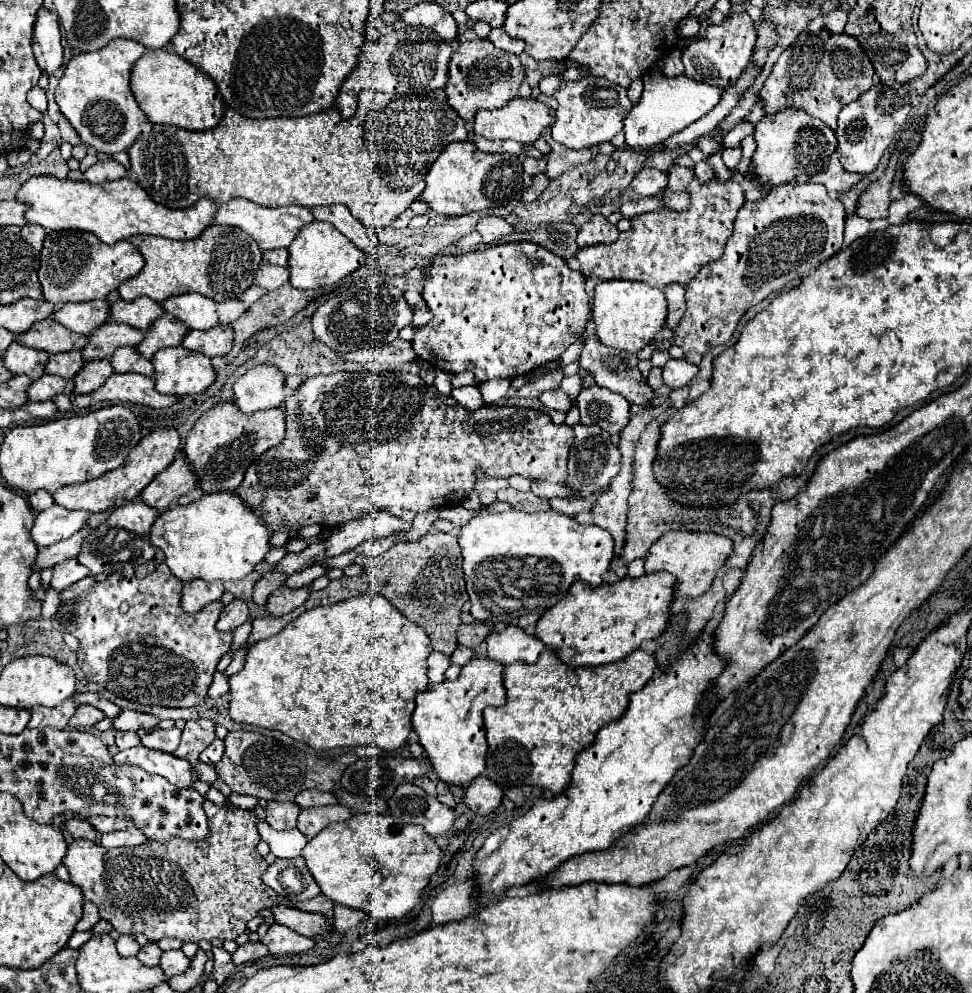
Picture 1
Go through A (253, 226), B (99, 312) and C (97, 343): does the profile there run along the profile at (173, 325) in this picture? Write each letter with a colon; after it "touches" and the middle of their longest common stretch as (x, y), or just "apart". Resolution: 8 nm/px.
A: apart
B: apart
C: touches (142, 340)

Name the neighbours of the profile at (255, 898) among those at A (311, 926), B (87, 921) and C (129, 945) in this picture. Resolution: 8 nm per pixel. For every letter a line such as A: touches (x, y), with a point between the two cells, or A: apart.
A: touches (307, 912)
B: touches (96, 905)
C: touches (125, 934)

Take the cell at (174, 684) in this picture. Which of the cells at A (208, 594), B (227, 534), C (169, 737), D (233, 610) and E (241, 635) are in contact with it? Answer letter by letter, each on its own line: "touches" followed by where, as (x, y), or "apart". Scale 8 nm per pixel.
A: touches (198, 610)
B: touches (172, 573)
C: apart
D: touches (217, 621)
E: touches (231, 641)

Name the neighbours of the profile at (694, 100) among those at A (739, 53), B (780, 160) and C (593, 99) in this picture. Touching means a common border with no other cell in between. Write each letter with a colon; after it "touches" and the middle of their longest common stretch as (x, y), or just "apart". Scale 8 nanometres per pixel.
A: touches (703, 82)
B: apart
C: touches (626, 116)

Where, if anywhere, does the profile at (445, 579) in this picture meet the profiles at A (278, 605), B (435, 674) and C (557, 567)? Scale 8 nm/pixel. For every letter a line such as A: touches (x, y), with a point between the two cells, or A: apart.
A: touches (293, 609)
B: touches (440, 652)
C: touches (461, 566)

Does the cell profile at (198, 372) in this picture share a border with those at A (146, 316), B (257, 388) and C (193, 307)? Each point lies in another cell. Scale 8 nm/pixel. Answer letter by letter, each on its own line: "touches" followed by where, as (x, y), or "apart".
A: apart
B: apart
C: apart

